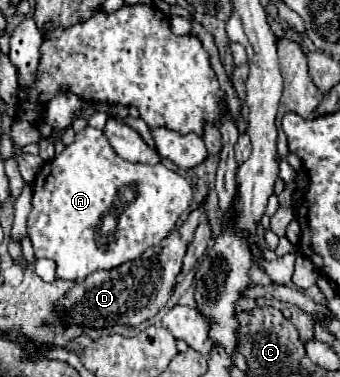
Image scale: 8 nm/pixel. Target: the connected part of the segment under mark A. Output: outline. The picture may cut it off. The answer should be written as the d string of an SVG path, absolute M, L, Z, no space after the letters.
M84 128L76 134L74 142L70 146L66 146L62 150L60 156L56 156L52 162L46 164L46 168L40 170L40 174L34 178L34 194L32 194L32 212L28 216L28 236L32 240L32 246L34 246L34 254L36 258L52 258L56 264L58 264L58 270L56 270L56 278L64 278L64 280L74 280L74 282L82 282L88 274L96 272L96 270L112 270L128 260L136 260L146 248L152 248L156 246L178 222L180 214L190 206L192 202L192 186L186 182L184 176L180 176L178 172L166 168L162 162L160 164L134 164L134 162L128 162L124 158L120 158L114 148L110 146L106 134L102 130L96 130L96 128Z

